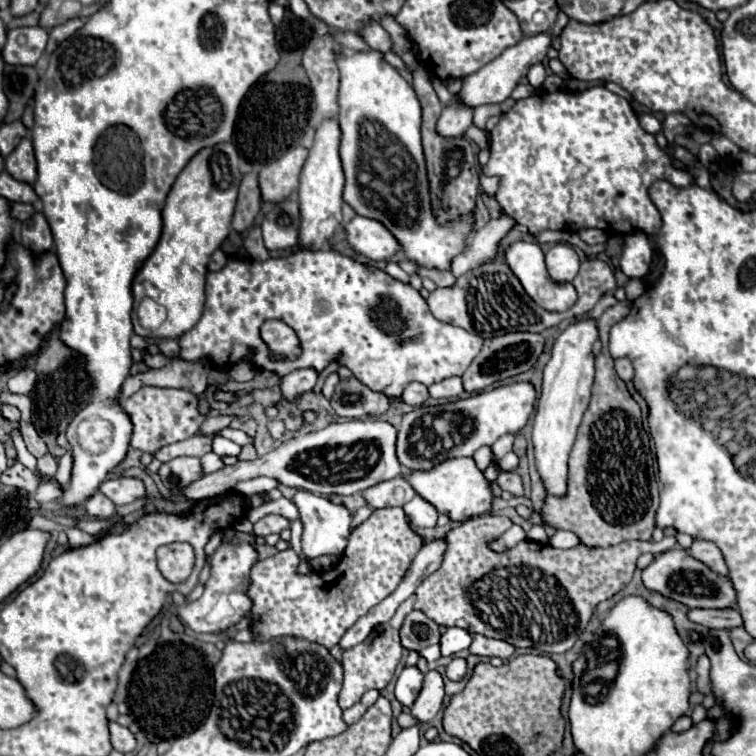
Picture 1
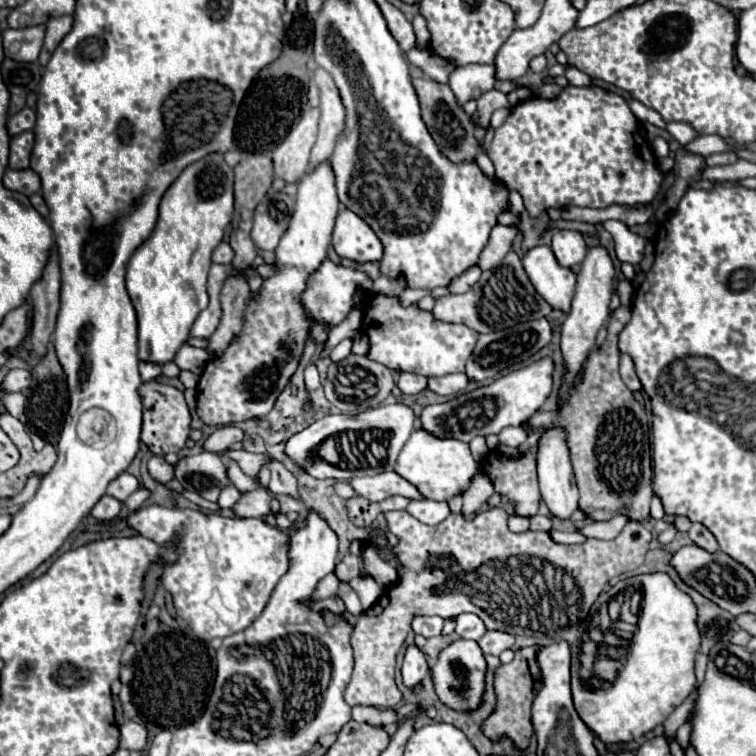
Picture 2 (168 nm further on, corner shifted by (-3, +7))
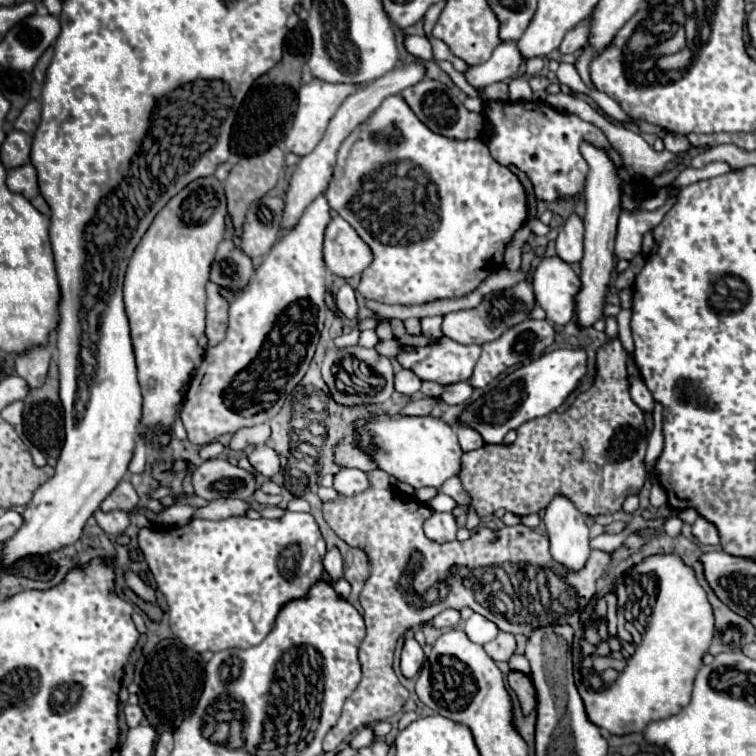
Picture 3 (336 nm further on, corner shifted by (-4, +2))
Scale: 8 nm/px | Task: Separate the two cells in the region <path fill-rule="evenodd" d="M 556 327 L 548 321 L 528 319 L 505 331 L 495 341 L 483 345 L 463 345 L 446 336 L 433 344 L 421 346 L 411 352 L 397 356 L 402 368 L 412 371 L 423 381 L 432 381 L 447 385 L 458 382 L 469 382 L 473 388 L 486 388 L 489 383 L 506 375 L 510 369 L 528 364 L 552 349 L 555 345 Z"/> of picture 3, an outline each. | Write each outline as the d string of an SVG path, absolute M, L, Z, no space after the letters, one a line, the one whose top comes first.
M528 319L511 327L509 331L505 331L501 337L495 341L489 341L481 345L481 355L476 362L473 373L470 376L469 383L473 388L486 388L489 383L497 378L506 375L510 369L528 364L552 349L555 345L556 327L548 321Z
M446 336L441 337L433 344L421 346L411 352L403 352L397 356L402 368L412 371L423 381L432 381L447 385L458 382L469 382L473 369L481 355L481 346L463 345Z

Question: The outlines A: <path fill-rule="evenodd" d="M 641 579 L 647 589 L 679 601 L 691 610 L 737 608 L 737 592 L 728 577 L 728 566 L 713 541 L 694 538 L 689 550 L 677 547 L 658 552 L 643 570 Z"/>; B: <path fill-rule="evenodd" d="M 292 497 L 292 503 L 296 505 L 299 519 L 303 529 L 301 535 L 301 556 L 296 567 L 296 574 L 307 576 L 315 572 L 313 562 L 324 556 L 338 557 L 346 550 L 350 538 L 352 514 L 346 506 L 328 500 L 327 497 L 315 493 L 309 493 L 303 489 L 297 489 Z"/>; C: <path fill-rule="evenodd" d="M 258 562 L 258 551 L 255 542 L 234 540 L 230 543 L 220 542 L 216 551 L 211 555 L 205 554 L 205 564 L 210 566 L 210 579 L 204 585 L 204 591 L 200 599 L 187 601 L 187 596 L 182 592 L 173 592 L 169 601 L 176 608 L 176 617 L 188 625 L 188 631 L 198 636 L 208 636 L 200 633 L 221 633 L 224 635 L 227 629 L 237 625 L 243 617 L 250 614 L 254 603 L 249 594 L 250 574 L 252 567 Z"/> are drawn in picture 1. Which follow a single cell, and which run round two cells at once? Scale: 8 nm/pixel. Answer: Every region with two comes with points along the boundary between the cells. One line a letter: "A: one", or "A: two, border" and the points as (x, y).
A: two, border (689, 550), (697, 560), (701, 560), (714, 571), (727, 576)
B: one
C: one

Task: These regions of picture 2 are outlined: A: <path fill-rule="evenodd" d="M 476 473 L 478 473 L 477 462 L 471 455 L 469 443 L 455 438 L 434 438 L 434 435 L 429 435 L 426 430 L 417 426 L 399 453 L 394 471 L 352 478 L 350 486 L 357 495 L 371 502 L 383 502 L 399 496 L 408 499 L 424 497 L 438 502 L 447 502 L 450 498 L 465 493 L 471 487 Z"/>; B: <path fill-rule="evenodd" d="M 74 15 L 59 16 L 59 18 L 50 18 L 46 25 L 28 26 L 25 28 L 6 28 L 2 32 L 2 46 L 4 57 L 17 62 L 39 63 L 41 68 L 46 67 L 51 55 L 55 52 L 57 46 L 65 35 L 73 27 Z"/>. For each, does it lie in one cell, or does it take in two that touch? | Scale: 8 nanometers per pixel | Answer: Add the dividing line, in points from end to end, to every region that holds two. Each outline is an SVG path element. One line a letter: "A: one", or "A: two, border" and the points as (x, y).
A: two, border (393, 471), (404, 477), (423, 496)
B: two, border (46, 25), (42, 43), (37, 61)

